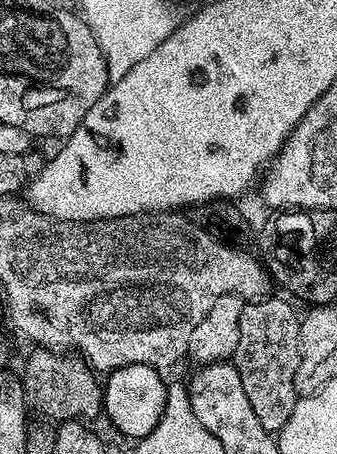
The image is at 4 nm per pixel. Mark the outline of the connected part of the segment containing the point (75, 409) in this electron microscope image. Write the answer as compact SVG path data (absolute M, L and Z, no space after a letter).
M41 347L31 348L26 357L26 373L21 374L22 386L26 388L26 403L31 410L39 413L39 418L50 423L61 423L78 418L87 419L103 412L103 386L97 381L95 370L86 364L81 356L70 351L55 351Z

